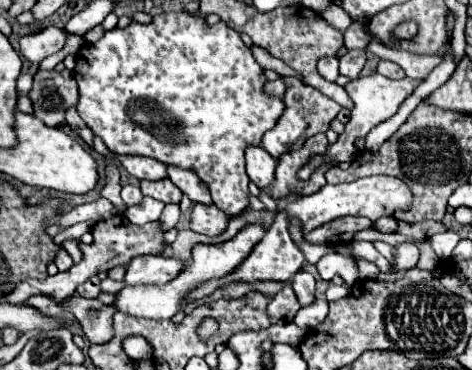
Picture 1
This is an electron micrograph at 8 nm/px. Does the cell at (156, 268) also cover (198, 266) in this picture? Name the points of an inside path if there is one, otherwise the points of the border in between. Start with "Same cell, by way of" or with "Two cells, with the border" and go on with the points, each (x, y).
Two cells, with the border (126, 286), (164, 285), (165, 283), (168, 283), (169, 281), (175, 279), (175, 277), (177, 277), (177, 275), (184, 269), (185, 264)

